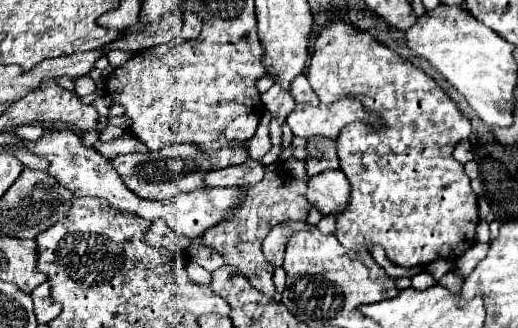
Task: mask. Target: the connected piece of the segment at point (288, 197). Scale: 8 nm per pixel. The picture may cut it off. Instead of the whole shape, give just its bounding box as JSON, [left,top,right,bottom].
[203,172,311,298]

